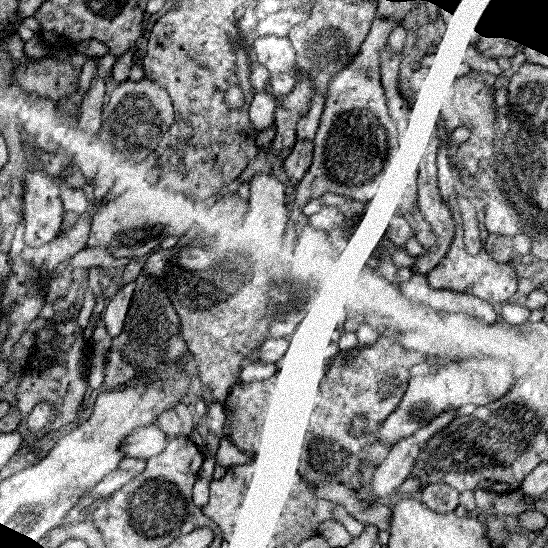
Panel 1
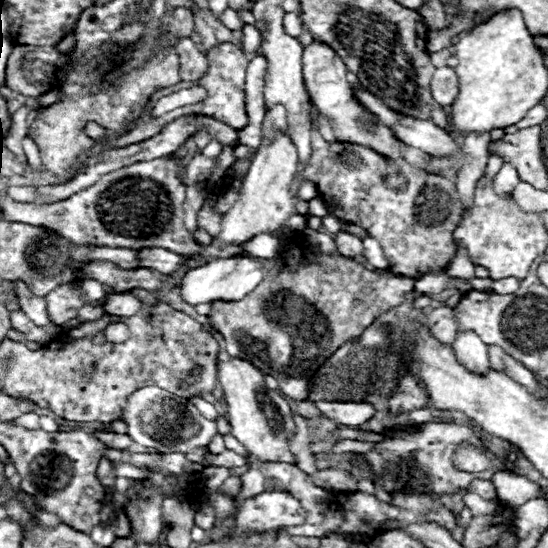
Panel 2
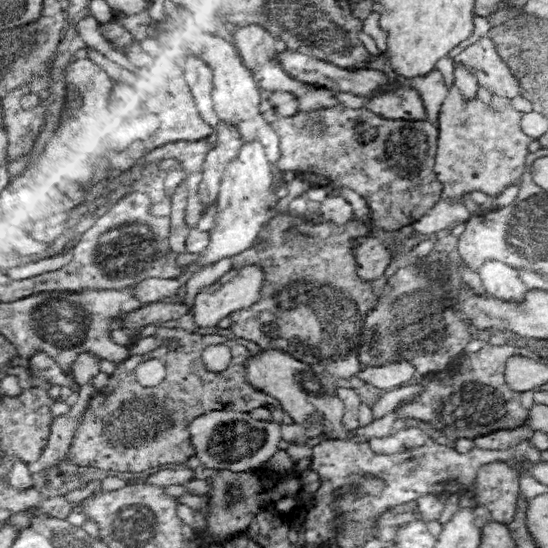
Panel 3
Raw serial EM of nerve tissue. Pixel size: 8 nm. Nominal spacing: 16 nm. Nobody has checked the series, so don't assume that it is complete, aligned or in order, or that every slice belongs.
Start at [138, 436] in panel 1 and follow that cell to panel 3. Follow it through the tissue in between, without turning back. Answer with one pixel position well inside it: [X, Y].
[499, 279]

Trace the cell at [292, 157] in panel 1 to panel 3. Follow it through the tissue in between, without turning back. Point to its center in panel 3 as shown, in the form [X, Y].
[150, 289]

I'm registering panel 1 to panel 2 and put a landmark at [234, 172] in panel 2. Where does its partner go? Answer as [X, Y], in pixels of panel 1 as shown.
[385, 262]

